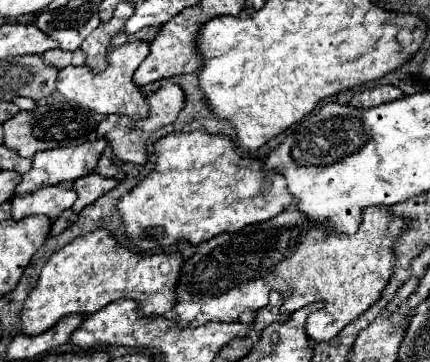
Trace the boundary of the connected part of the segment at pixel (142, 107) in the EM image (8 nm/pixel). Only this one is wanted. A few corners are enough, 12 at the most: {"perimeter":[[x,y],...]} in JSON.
{"perimeter":[[148,43],[108,51],[108,65],[58,71],[56,91],[100,115],[140,121],[148,105],[132,75]]}

